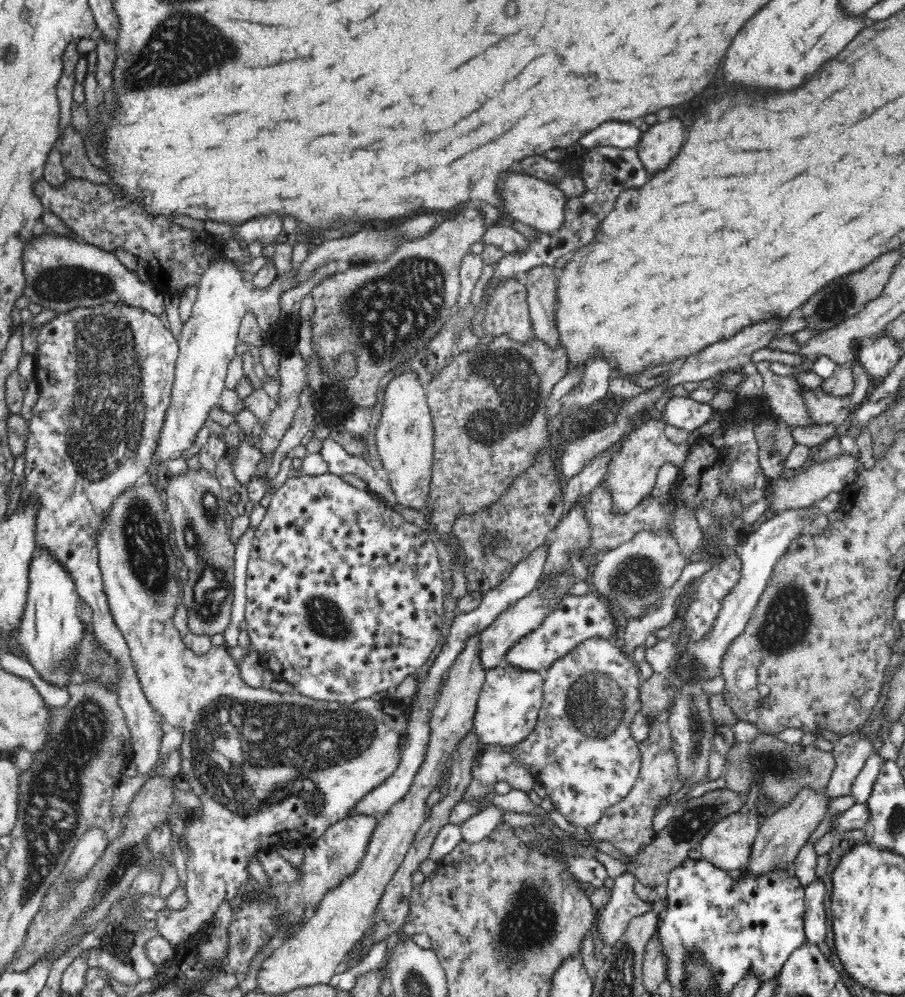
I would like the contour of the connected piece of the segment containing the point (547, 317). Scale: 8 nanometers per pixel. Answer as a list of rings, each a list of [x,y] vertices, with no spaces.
[[[546,264],[531,268],[526,273],[525,289],[527,290],[529,317],[533,324],[535,338],[544,341],[548,347],[553,349],[560,344],[557,326],[555,325],[556,285],[557,271]]]

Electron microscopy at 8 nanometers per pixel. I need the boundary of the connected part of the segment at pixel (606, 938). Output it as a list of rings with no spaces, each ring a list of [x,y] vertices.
[[[624,872],[614,880],[612,897],[604,906],[604,909],[596,914],[596,927],[600,933],[600,939],[604,941],[604,956],[612,950],[613,944],[622,936],[628,923],[638,916],[647,913],[655,913],[662,916],[666,913],[668,903],[666,897],[659,902],[648,903],[640,900],[632,892],[632,888],[637,884],[637,877],[630,872]]]

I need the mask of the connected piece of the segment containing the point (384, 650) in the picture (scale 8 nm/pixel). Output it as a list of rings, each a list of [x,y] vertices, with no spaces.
[[[330,472],[318,475],[291,477],[272,494],[272,501],[266,508],[266,514],[259,527],[254,530],[249,542],[251,553],[247,563],[244,619],[247,622],[247,634],[253,650],[266,669],[272,671],[277,680],[292,685],[295,692],[314,700],[328,700],[352,704],[358,700],[371,698],[377,692],[394,690],[408,675],[416,670],[434,652],[434,647],[442,634],[442,615],[444,614],[444,576],[438,557],[438,548],[430,540],[428,533],[414,523],[408,522],[393,508],[393,503],[368,491],[358,490],[342,477]]]

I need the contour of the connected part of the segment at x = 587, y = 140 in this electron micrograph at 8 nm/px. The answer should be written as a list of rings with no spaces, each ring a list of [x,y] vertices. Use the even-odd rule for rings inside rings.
[[[604,122],[581,136],[576,142],[584,150],[595,147],[637,148],[642,132],[628,122]]]

